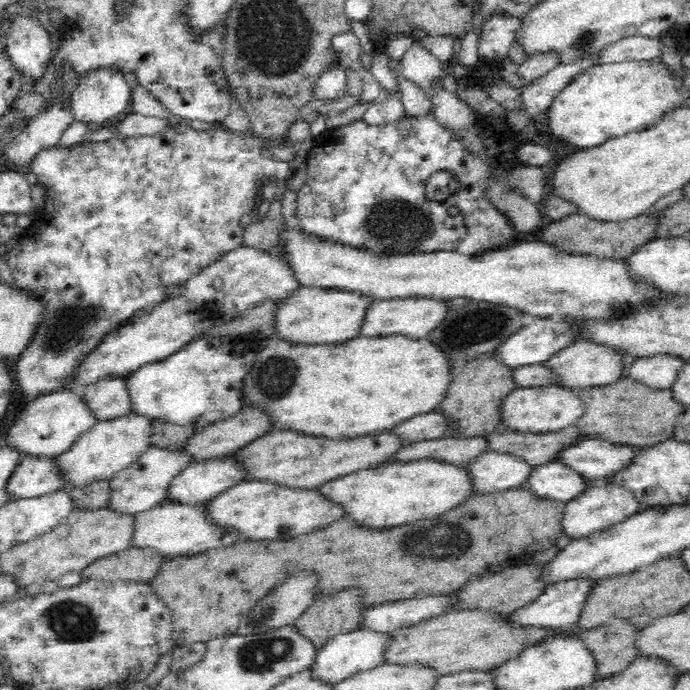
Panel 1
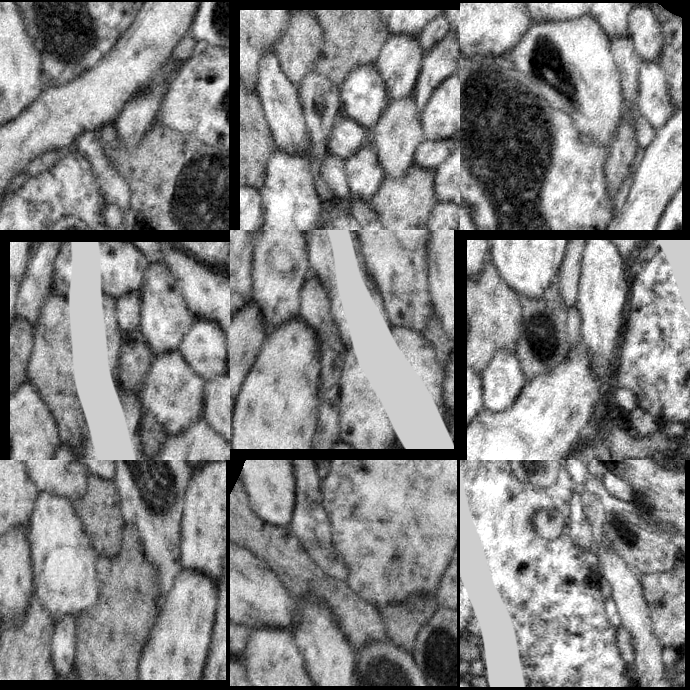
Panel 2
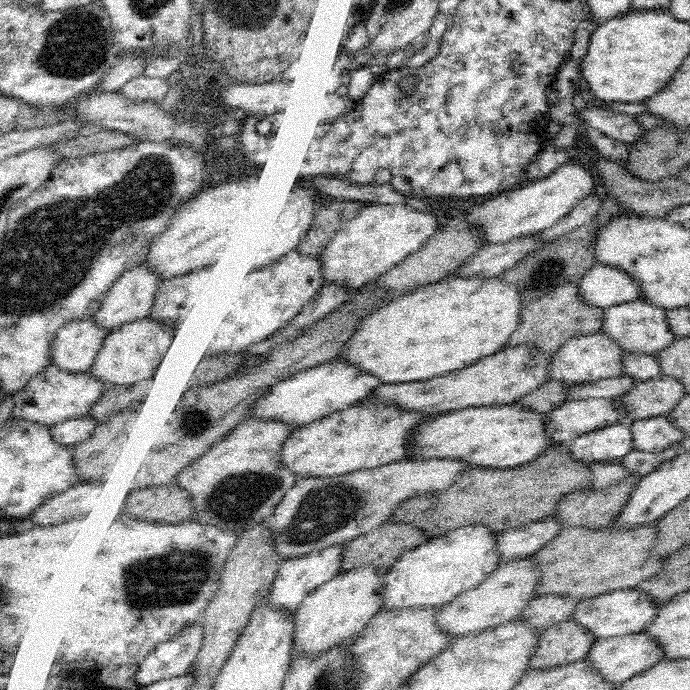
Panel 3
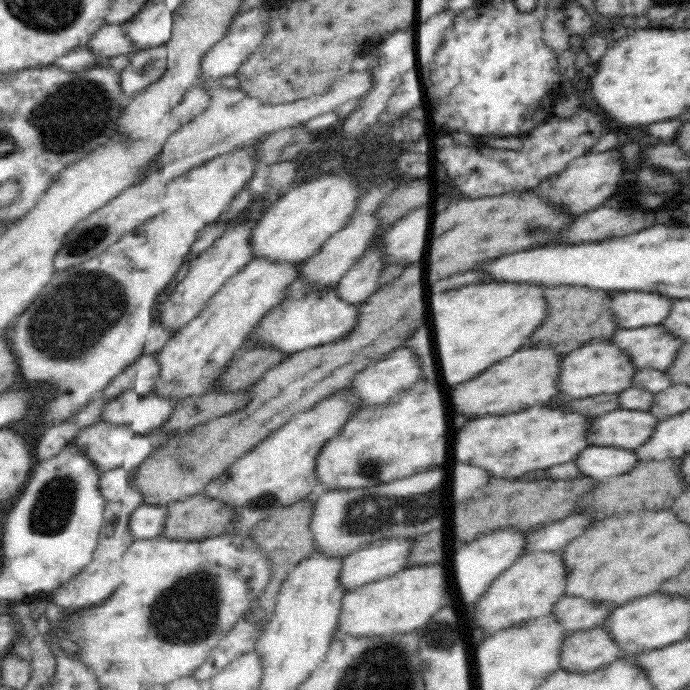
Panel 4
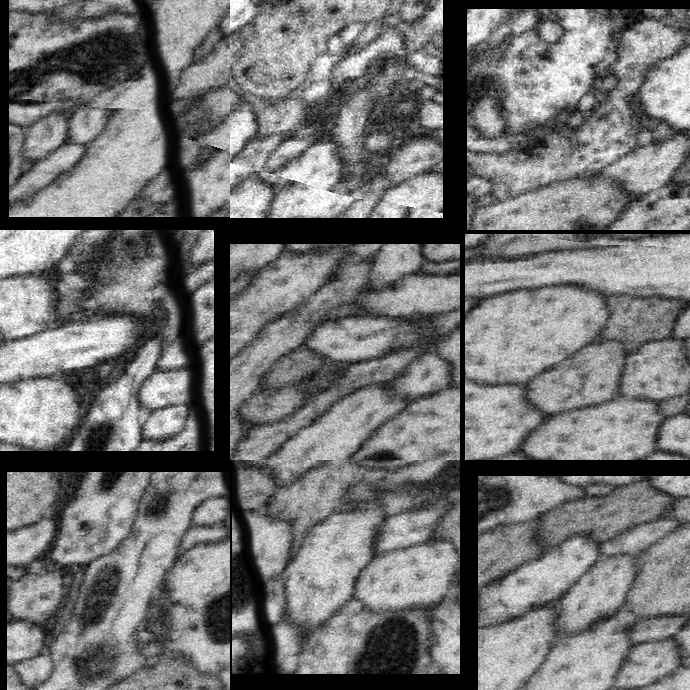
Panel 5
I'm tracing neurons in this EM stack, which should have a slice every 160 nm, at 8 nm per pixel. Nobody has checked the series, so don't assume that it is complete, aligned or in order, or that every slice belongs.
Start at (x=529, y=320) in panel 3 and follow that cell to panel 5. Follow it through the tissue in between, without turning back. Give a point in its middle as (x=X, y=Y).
(x=636, y=320)

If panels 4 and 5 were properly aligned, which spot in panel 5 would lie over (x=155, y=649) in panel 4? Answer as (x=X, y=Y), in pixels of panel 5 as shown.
(x=198, y=654)

